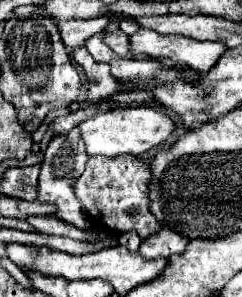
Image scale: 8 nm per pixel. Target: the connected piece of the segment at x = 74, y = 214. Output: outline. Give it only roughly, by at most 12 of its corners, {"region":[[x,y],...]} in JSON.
{"region":[[79,128],[55,136],[39,174],[39,202],[89,228],[73,184],[87,152]]}

